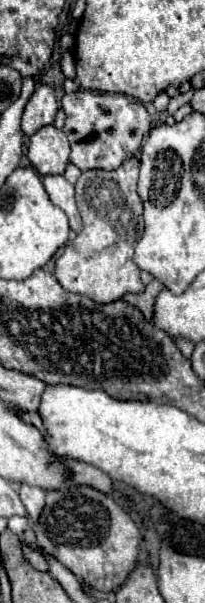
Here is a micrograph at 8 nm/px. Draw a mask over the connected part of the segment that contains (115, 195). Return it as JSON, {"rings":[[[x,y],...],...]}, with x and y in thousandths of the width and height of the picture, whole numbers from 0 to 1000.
{"rings":[[[639,260],[561,284],[444,280],[395,287],[366,303],[376,317],[376,343],[405,360],[405,383],[317,406],[307,420],[268,433],[268,459],[278,466],[346,486],[395,486],[444,493],[473,502],[541,502],[590,496],[610,486],[698,486],[707,473],[678,463],[678,443],[649,436],[649,416],[698,390],[698,330],[668,320],[668,294],[678,294],[678,267]]]}

